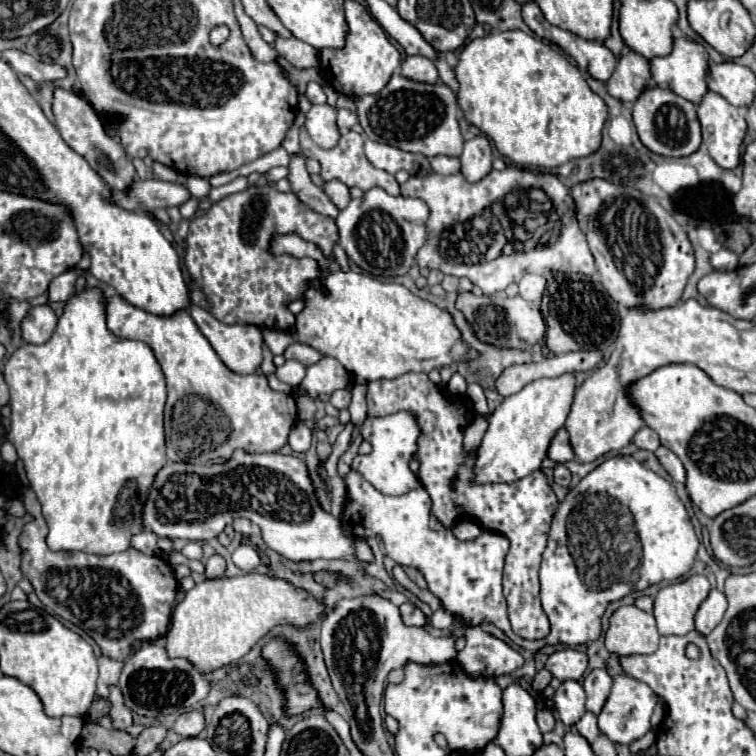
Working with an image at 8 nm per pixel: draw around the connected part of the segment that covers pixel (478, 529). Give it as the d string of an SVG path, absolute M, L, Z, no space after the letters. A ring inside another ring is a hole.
M459 519L453 527L451 527L453 535L459 539L459 541L473 541L477 539L481 533L483 533L483 527L471 519Z

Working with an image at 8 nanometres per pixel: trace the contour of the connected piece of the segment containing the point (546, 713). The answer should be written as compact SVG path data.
M549 709L537 711L537 725L539 725L539 729L541 729L543 733L553 731L553 727L555 727L555 717L553 717L553 713L551 713Z

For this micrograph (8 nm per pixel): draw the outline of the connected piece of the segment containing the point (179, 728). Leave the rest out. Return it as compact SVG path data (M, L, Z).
M185 711L177 717L173 731L181 737L197 737L205 729L205 717L201 711Z

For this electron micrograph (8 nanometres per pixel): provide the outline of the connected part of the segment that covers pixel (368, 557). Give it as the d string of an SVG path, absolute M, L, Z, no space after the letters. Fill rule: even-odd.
M355 539L356 557L358 561L371 562L373 561L373 553L371 548L364 539Z

